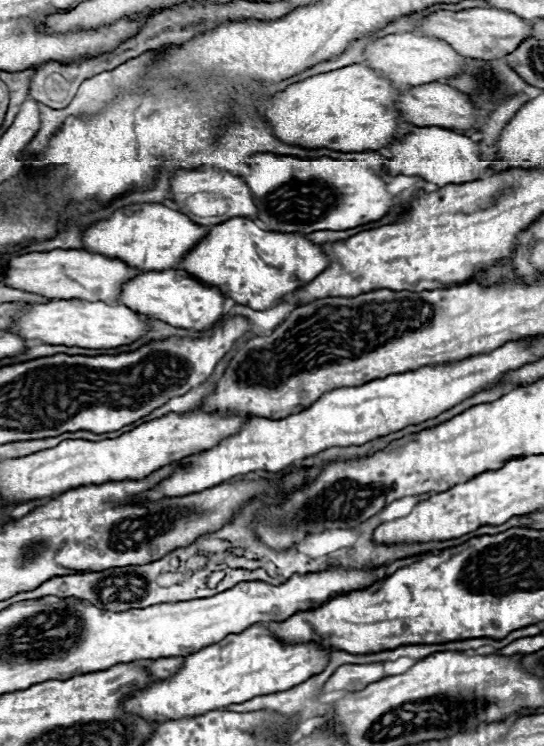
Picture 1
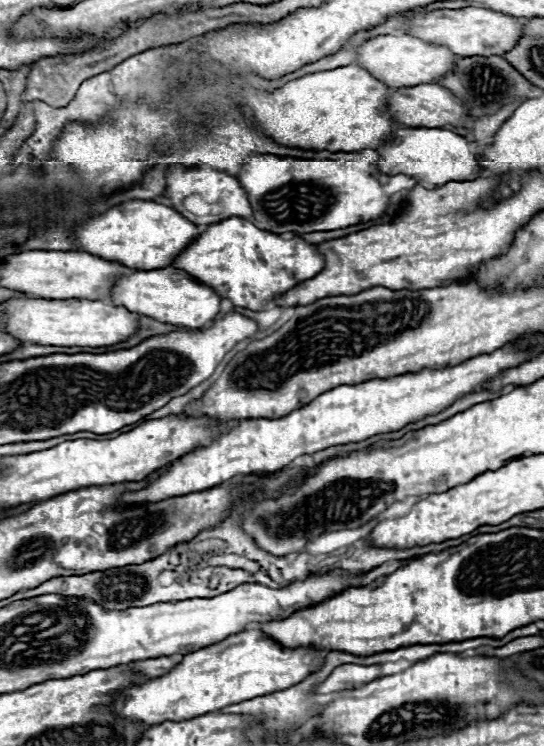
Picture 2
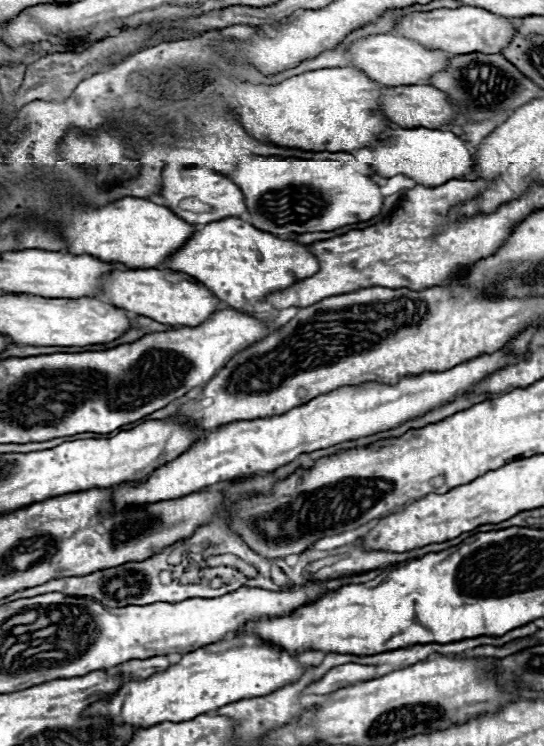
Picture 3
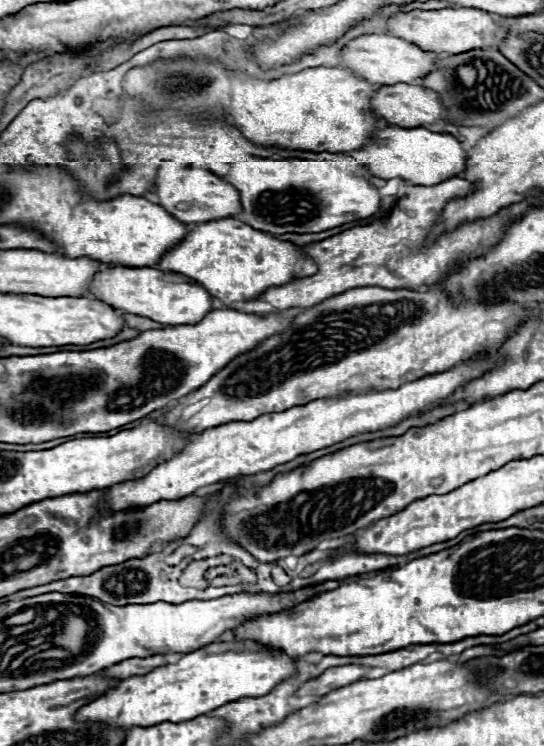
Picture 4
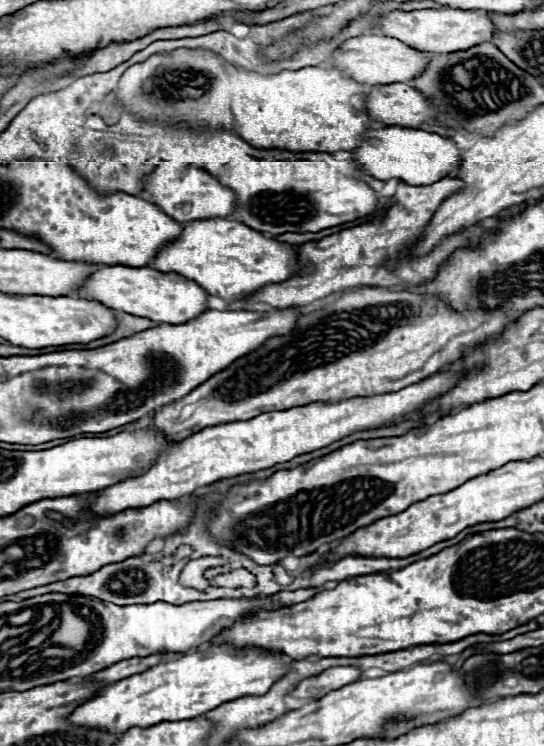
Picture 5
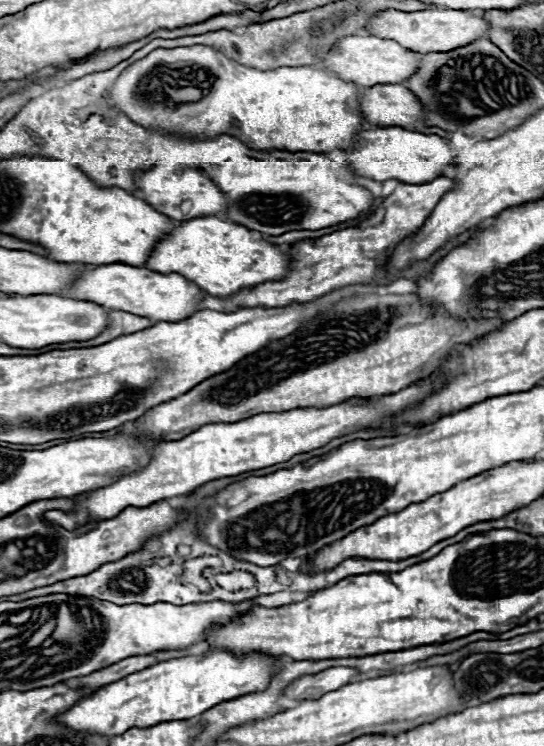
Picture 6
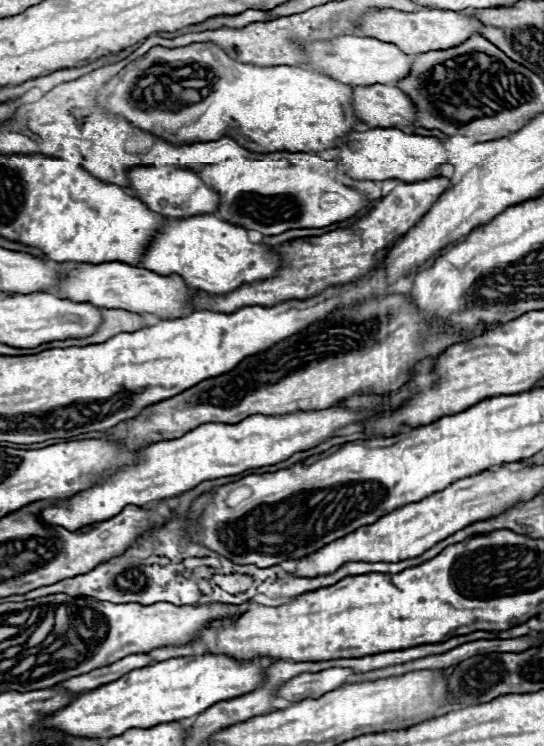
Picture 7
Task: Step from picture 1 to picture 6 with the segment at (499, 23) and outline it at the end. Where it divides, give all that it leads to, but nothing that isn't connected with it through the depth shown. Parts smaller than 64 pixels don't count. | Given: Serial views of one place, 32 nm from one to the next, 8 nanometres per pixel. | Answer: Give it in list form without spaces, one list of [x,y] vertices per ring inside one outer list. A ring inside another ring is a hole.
[[[428,8],[418,12],[384,10],[368,18],[366,30],[368,34],[374,34],[378,38],[396,40],[406,50],[428,54],[428,52],[454,50],[454,48],[470,44],[476,38],[486,38],[488,24],[476,12],[468,12],[468,10],[448,10],[448,8]]]

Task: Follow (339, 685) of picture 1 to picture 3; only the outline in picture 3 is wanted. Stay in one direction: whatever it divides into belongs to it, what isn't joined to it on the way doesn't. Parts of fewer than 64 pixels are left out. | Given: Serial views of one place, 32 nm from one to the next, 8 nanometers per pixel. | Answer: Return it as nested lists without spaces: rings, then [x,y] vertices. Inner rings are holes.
[[[344,664],[328,670],[318,682],[308,684],[302,694],[330,694],[334,690],[370,680],[374,674],[374,666],[362,666],[362,664]]]

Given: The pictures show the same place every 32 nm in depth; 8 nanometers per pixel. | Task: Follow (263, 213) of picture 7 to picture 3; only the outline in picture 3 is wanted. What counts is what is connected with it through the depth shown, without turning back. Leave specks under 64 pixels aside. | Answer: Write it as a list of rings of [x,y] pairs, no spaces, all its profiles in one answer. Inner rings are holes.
[[[252,156],[238,164],[238,168],[228,174],[228,178],[242,190],[246,214],[240,218],[244,222],[250,222],[254,228],[270,232],[270,234],[306,234],[306,232],[328,232],[342,228],[346,224],[364,222],[380,214],[384,196],[380,194],[380,188],[364,174],[354,170],[352,166],[338,166],[334,162],[300,162],[294,158],[288,160],[276,160],[276,158],[260,158]]]

